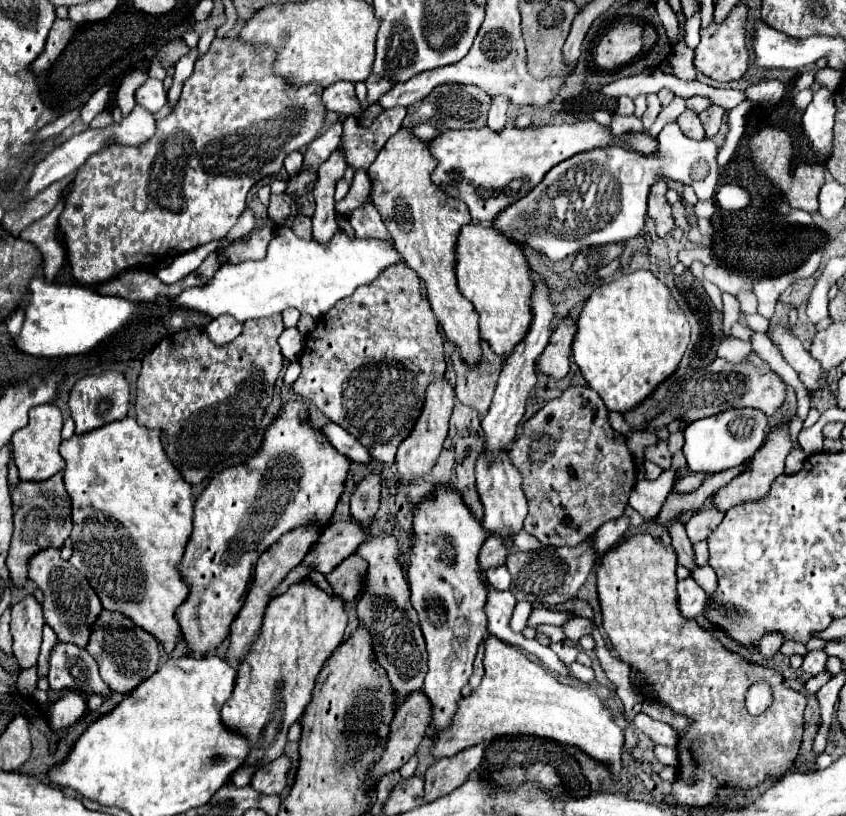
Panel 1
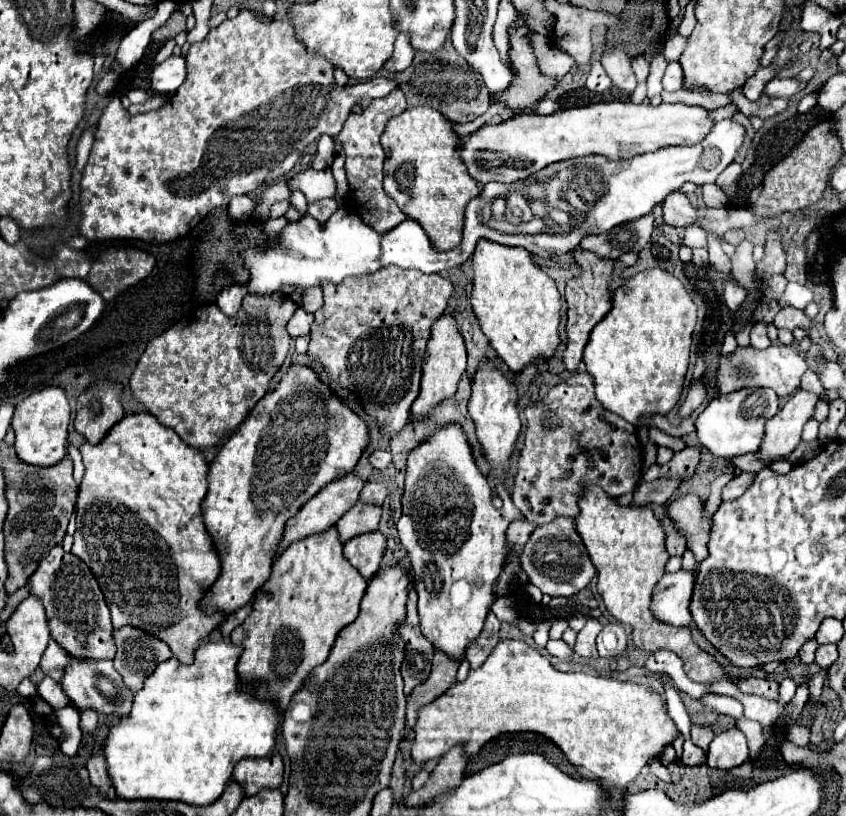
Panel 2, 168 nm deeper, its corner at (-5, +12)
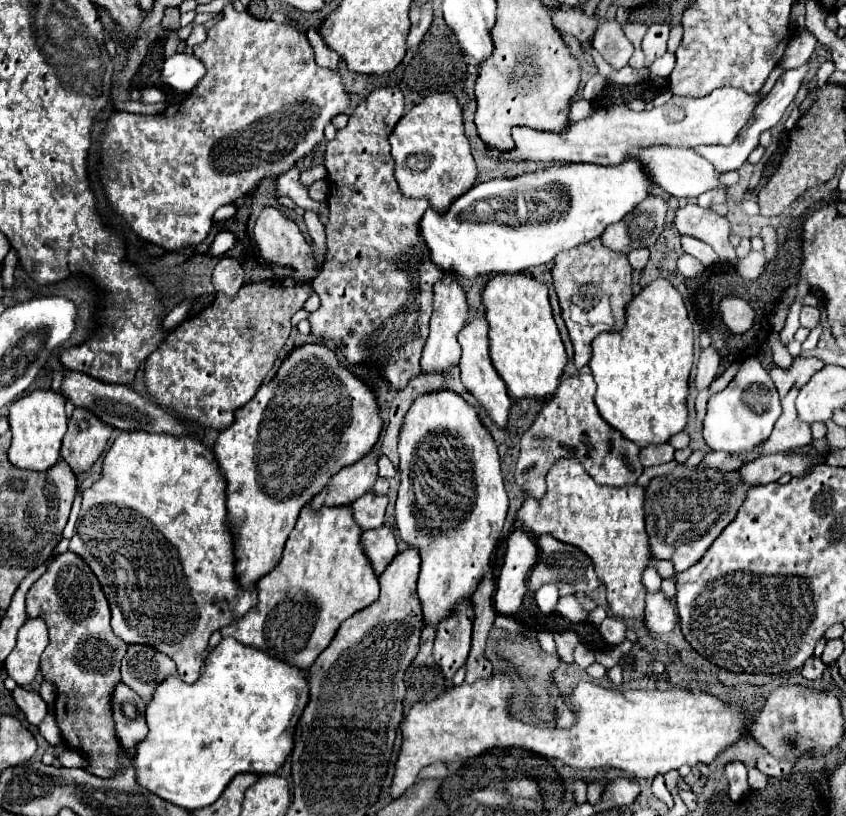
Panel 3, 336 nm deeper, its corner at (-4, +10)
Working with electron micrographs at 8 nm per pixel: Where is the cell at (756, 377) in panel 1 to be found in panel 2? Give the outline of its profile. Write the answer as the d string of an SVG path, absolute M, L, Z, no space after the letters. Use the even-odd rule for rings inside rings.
M772 344L766 350L756 350L752 346L748 348L738 348L730 358L720 358L720 368L718 368L718 390L720 394L734 392L738 388L752 388L752 386L768 386L774 388L780 398L792 396L802 382L802 374L808 370L804 354L794 350L794 346L782 346L782 344Z

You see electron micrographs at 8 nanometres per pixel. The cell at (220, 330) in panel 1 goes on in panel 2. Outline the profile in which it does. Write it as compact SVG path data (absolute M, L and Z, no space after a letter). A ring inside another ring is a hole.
M238 284L224 286L222 292L218 294L218 308L220 308L226 316L234 316L234 314L238 312L238 306L242 304L242 298L244 298L246 292L248 292L246 286L238 286Z

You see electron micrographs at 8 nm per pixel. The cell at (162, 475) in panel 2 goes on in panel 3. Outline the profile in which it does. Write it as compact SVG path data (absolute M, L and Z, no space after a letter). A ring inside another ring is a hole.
M125 430L121 432L111 448L107 450L103 458L103 468L101 468L101 478L83 492L83 504L81 504L81 518L77 522L75 534L69 544L71 552L77 552L93 570L97 580L101 582L101 588L107 596L107 602L111 606L111 628L113 632L125 640L127 644L149 644L177 664L177 672L183 682L193 684L199 678L201 666L203 666L203 652L207 650L209 636L215 630L221 630L223 626L229 626L237 620L241 620L255 604L257 604L257 594L255 588L241 590L241 586L235 580L233 572L233 540L229 530L225 528L225 478L217 470L215 454L209 450L203 442L191 438L191 436L173 436L173 434L153 434L145 430Z

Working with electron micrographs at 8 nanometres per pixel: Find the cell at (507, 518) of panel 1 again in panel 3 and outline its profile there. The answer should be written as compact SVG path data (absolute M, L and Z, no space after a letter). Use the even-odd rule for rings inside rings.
M479 314L477 318L473 318L461 332L459 332L459 344L463 350L459 368L461 368L461 380L465 384L465 388L475 396L475 400L479 402L479 406L487 412L487 416L499 426L499 428L507 428L507 420L509 420L509 410L511 410L511 398L507 394L507 386L501 380L501 376L497 374L495 366L491 364L491 352L489 352L489 340L487 340L487 320L483 314Z

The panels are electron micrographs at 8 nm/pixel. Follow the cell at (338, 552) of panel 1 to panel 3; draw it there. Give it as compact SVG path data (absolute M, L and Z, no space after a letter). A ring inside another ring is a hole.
M367 492L359 500L355 500L351 508L353 508L353 518L359 524L359 528L369 530L369 528L381 526L387 502L389 502L387 496L377 496L373 492Z

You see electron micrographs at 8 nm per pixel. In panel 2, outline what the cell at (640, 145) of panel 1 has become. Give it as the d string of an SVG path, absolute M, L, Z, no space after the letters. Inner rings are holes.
M602 102L558 110L550 116L520 114L494 126L482 126L476 134L462 140L458 152L480 186L488 182L510 184L568 158L596 154L608 160L628 160L662 146L692 146L698 144L712 126L714 120L702 106L660 104L654 108L634 102Z

